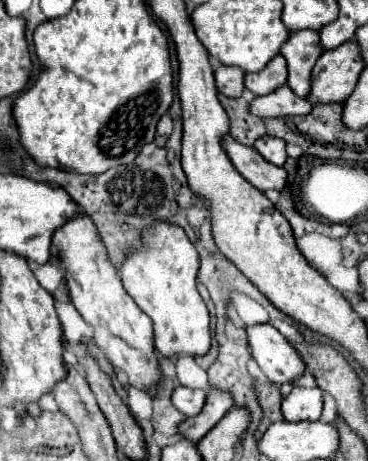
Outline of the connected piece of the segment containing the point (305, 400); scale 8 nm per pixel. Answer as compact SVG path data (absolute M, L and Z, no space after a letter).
M294 386L292 392L282 400L282 414L288 422L320 420L322 392L318 392L318 388Z

